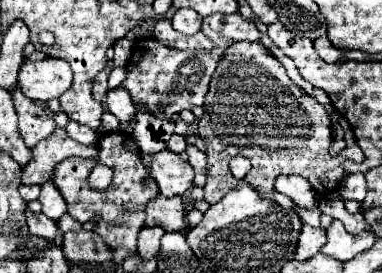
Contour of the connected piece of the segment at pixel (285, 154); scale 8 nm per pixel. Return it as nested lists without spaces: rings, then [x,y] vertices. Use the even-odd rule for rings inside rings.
[[[237,41],[225,49],[217,71],[211,77],[203,111],[205,113],[197,123],[197,135],[207,145],[207,203],[217,203],[237,185],[237,179],[229,173],[229,159],[237,155],[251,159],[253,169],[249,169],[245,181],[267,199],[271,199],[273,181],[281,173],[297,173],[309,179],[313,189],[327,197],[345,177],[341,165],[345,161],[359,163],[361,157],[357,147],[345,149],[339,157],[329,155],[331,121],[325,107],[313,97],[293,97],[293,81],[285,73],[285,67],[259,41]],[[231,135],[239,139],[221,139]]]

